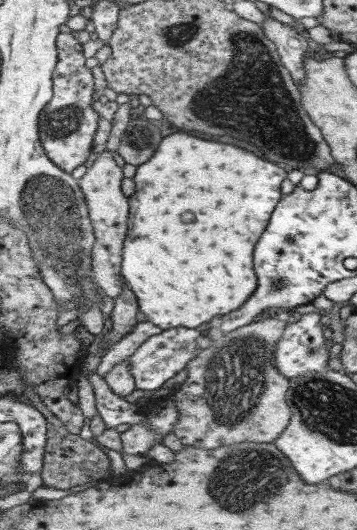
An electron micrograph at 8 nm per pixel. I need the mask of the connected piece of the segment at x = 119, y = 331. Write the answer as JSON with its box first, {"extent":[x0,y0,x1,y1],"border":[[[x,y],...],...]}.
{"extent":[99,283,138,351],"border":[[[123,283],[123,287],[124,293],[120,294],[120,297],[114,301],[111,311],[112,327],[99,341],[100,345],[103,345],[104,351],[107,351],[113,343],[118,343],[138,323],[138,319],[136,319],[138,299],[136,299],[136,295],[134,295],[134,291],[130,289],[128,283]]]}

